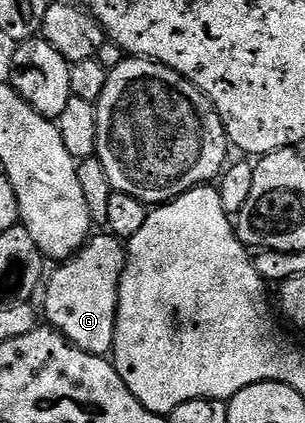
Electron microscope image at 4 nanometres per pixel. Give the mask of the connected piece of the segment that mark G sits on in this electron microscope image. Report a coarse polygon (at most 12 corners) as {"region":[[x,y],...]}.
{"region":[[95,233],[44,286],[73,346],[114,348],[123,239]]}

